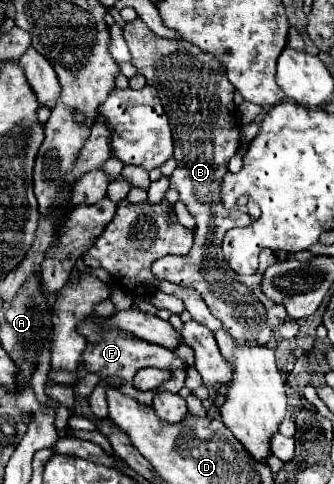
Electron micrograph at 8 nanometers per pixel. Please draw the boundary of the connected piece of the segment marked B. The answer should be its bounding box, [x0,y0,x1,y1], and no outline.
[124,26,286,346]

